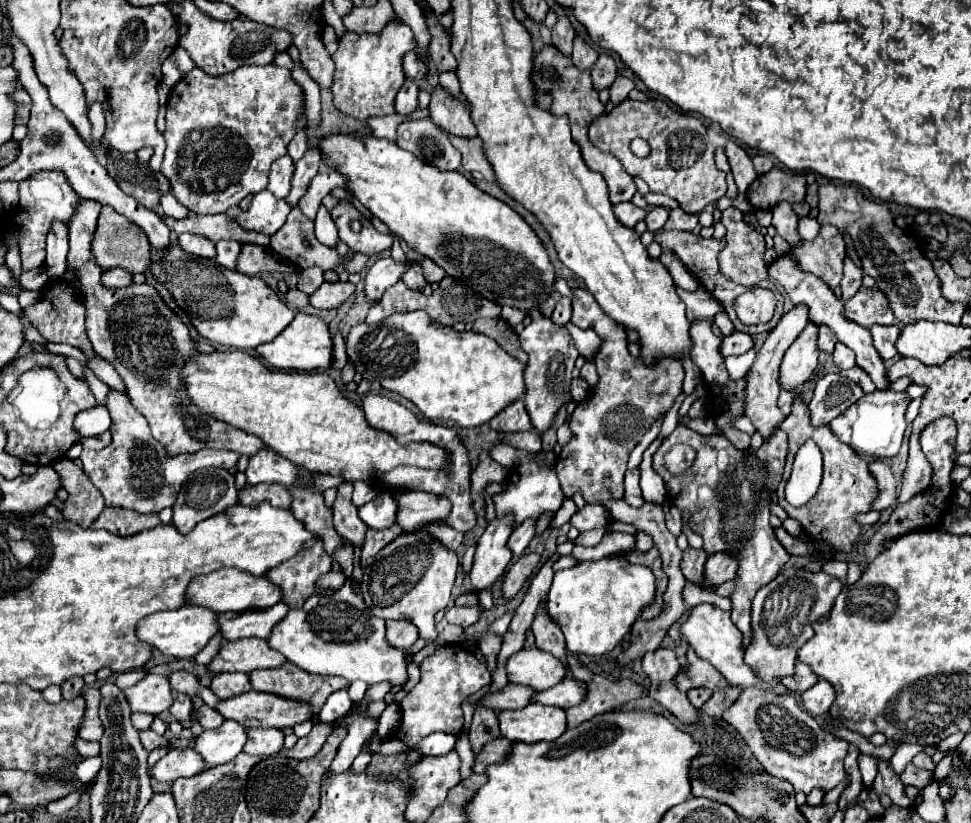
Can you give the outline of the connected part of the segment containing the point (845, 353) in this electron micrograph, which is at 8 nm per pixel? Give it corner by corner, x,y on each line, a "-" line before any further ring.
837,343
837,345
835,345
833,359
835,359
835,365
837,365
839,369
851,369
851,367
855,365
855,355
853,355
853,351
851,351
847,345
843,345
843,343

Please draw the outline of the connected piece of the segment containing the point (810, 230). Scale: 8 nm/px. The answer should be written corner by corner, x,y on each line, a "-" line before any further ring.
801,217
799,219
799,237
801,239
807,239
807,241
811,241
817,233
819,233
819,223
817,223
817,219
813,219
813,217

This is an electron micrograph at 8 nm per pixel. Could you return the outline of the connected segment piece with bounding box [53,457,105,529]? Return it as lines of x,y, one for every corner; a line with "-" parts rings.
59,457
59,461
55,461
53,467
59,471
63,479
63,487
69,493
69,499
65,501
63,517
75,521
83,529
89,529
91,523
105,509
103,495
99,493
99,489
91,485
91,479
85,475
85,471
71,459

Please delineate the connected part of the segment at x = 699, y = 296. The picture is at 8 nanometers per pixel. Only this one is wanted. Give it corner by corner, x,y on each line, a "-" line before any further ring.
677,289
677,295
687,305
687,317
691,321
693,319
711,319
715,313
721,311
721,305
705,289
695,289
691,293

